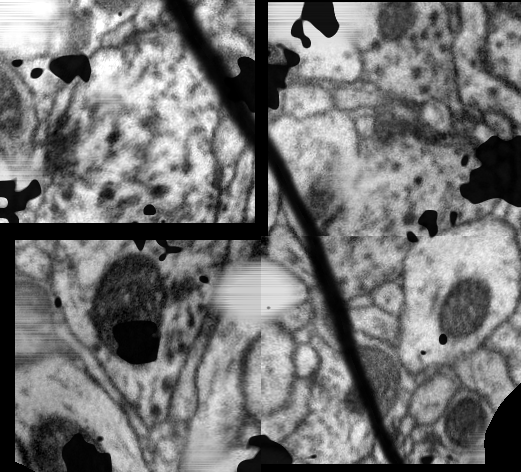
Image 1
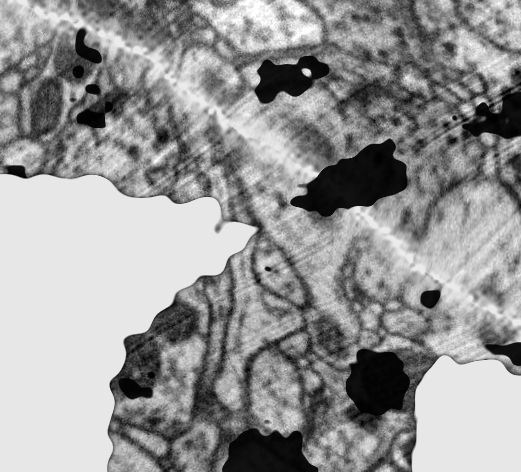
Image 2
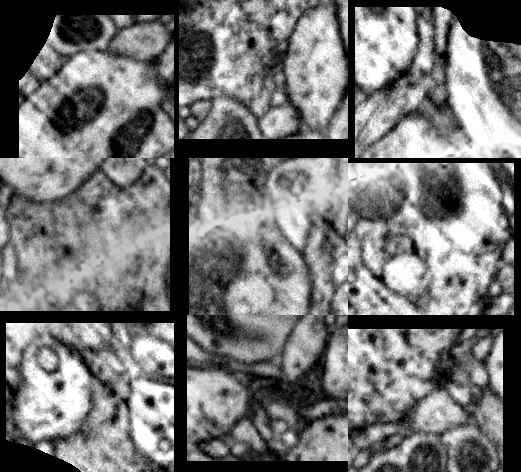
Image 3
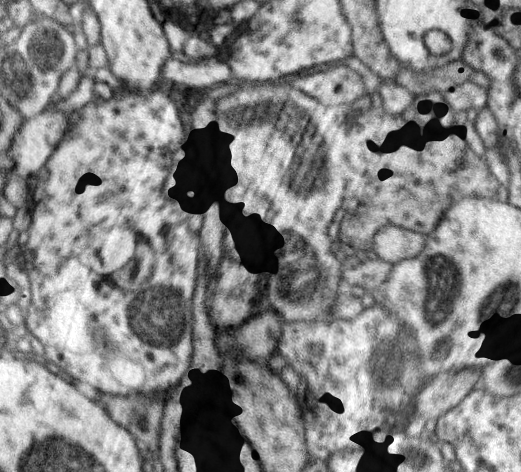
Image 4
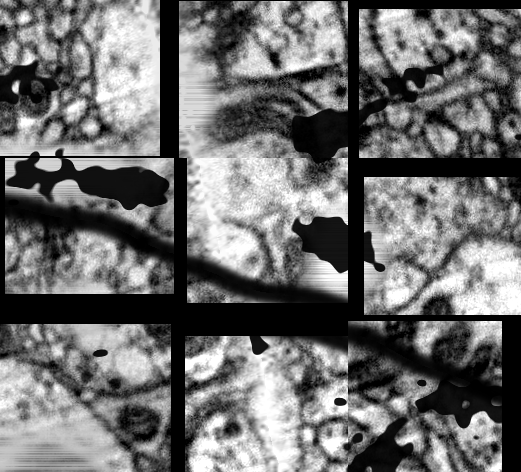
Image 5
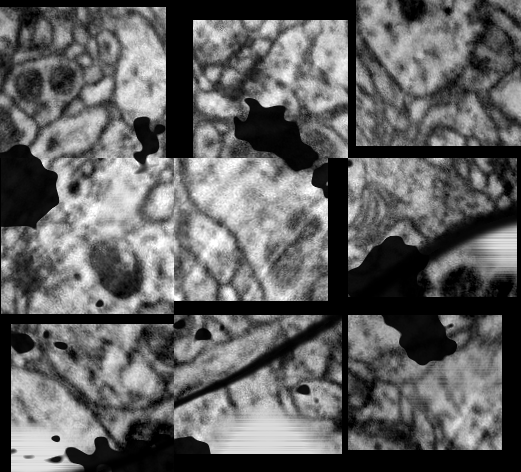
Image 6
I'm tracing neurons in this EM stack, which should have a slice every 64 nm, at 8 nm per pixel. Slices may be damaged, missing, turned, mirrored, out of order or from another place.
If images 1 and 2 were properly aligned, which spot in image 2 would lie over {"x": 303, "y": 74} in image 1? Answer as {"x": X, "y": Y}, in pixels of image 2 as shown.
{"x": 261, "y": 48}

